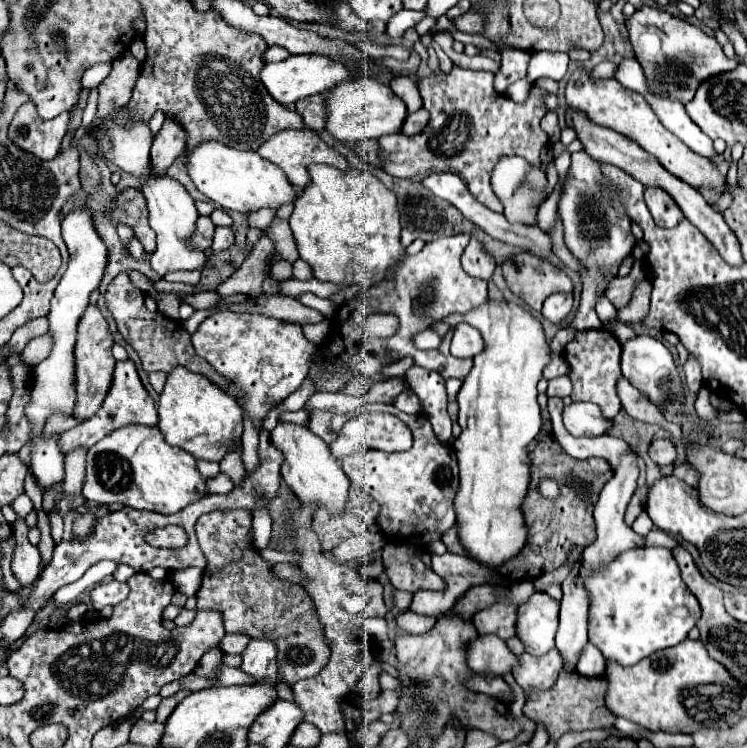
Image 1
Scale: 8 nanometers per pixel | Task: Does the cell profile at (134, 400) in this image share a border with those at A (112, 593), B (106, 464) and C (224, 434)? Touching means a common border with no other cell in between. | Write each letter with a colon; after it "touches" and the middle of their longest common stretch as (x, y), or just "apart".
A: apart
B: touches (119, 429)
C: touches (157, 415)

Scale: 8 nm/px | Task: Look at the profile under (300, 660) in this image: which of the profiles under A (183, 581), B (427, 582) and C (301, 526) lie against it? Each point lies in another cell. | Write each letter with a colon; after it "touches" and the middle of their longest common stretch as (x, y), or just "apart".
A: touches (200, 583)
B: apart
C: touches (323, 632)

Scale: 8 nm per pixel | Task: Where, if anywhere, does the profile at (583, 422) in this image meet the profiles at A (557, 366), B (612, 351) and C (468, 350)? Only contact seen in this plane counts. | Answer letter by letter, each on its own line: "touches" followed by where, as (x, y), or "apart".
A: apart
B: touches (596, 405)
C: apart

